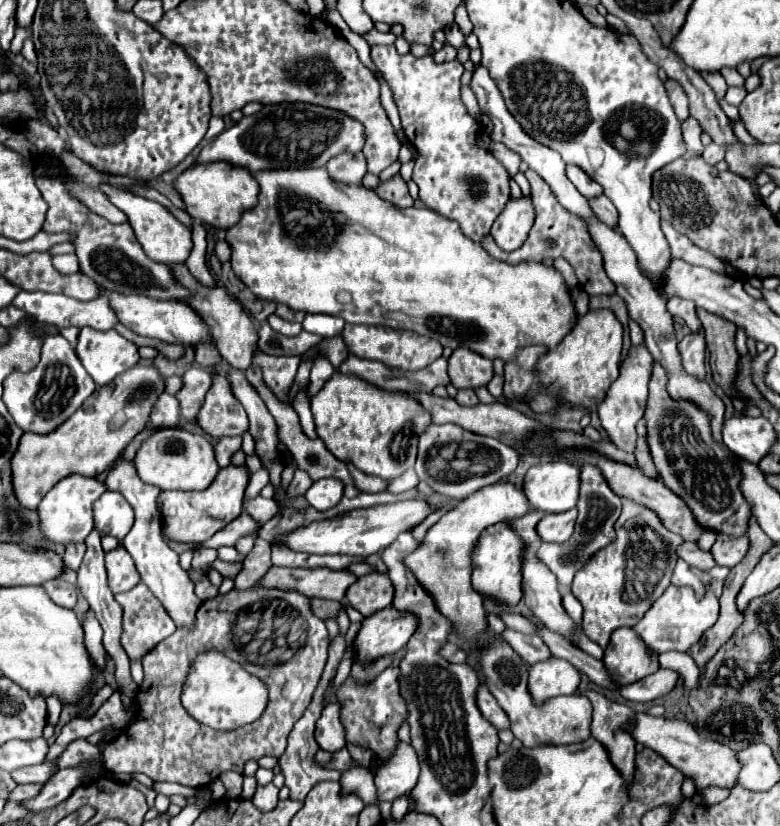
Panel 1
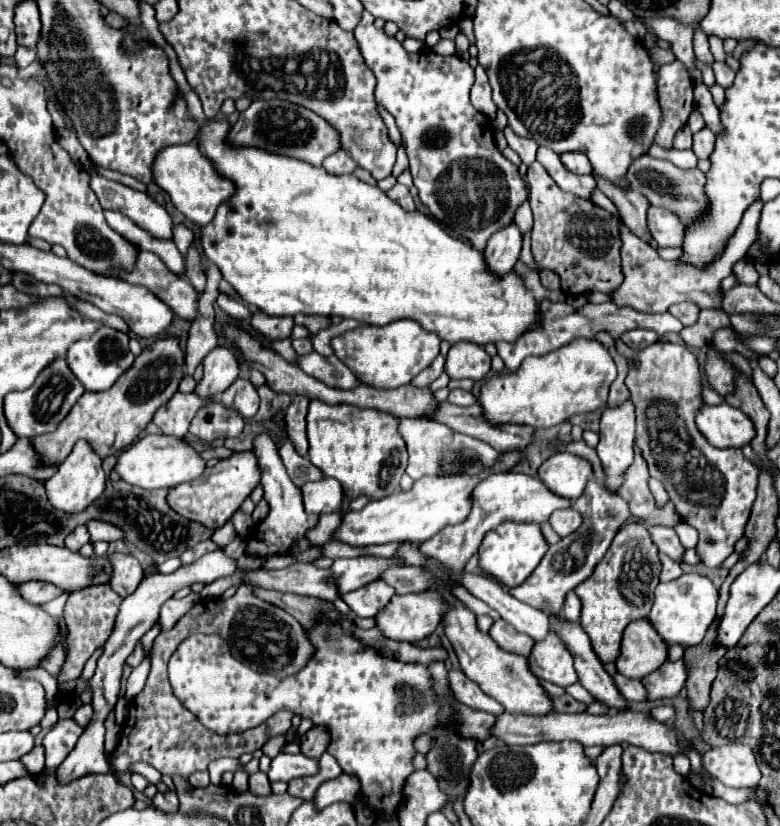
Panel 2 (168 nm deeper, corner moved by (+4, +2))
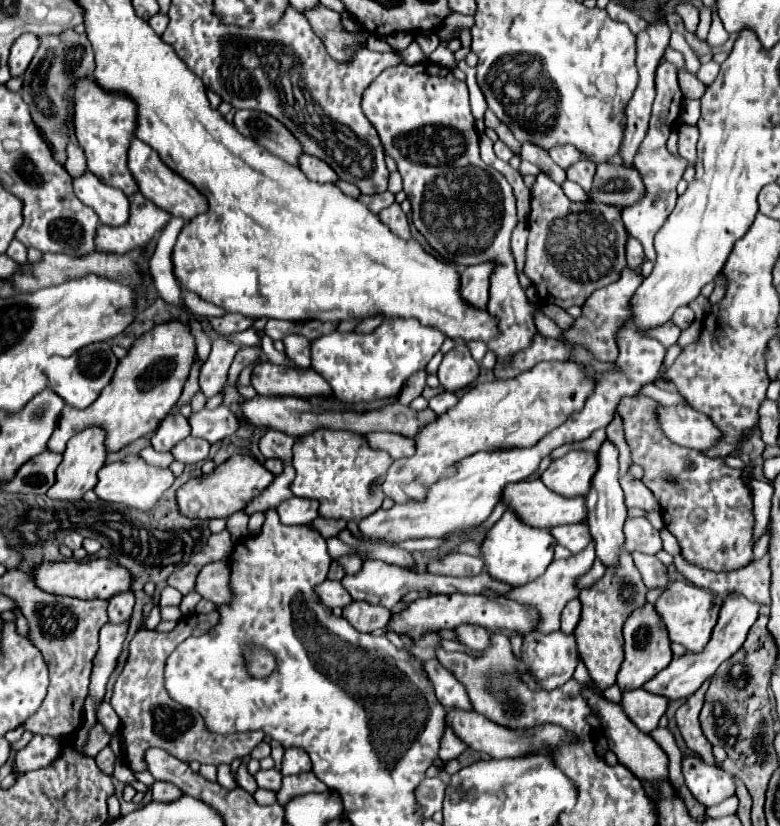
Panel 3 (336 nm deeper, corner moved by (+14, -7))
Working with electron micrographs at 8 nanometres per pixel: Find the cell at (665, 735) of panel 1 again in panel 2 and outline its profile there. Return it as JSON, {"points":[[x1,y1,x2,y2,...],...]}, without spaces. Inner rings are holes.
{"points":[[508,711,496,717,496,723,490,729,490,737,504,741,506,745,536,745,542,741,578,741,584,747,590,745,616,745,630,743,644,747,648,751,660,751,666,755,678,755,682,749,678,747,678,737,668,725,650,719,646,713,624,711,624,713,608,713,608,715,590,715,590,713,546,713,546,715,512,715]]}

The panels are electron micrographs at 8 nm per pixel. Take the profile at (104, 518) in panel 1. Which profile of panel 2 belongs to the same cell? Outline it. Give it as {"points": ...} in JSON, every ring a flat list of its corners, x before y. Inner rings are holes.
{"points":[[88,521,86,523,88,527,88,533,90,533,90,541,118,541,124,537,124,533,114,527,112,523,104,523,104,521]]}

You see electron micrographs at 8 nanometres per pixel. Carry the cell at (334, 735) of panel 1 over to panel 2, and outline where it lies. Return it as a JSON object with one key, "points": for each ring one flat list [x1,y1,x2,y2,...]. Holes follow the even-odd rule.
{"points":[[312,727,300,737,300,753,318,759,328,747,328,733,324,727]]}

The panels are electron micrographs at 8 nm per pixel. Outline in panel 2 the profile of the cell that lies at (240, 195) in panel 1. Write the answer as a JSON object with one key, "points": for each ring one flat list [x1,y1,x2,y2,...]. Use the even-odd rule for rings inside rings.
{"points":[[168,145,160,149,154,161,154,183,164,189,174,207,196,225,208,225,218,205,234,193,234,185,230,185,228,179,222,179,194,145]]}

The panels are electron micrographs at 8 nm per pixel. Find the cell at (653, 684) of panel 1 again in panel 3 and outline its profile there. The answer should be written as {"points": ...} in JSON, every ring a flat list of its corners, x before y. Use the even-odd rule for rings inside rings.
{"points":[[728,594,724,598,722,608,720,608,718,624,714,626,714,634,712,634,710,642,706,644,706,650,702,650,698,654,686,652,680,658,674,658,668,664,668,668,658,672,652,680,648,680,644,684,644,690,652,692,652,694,658,694,658,696,664,696,668,700,680,700,680,698,688,698,690,694,694,694,704,684,704,680,710,678,716,672,716,668,742,646,750,626,758,618,758,610,760,610,760,606,756,602,748,602,746,598,742,598,742,594]]}

